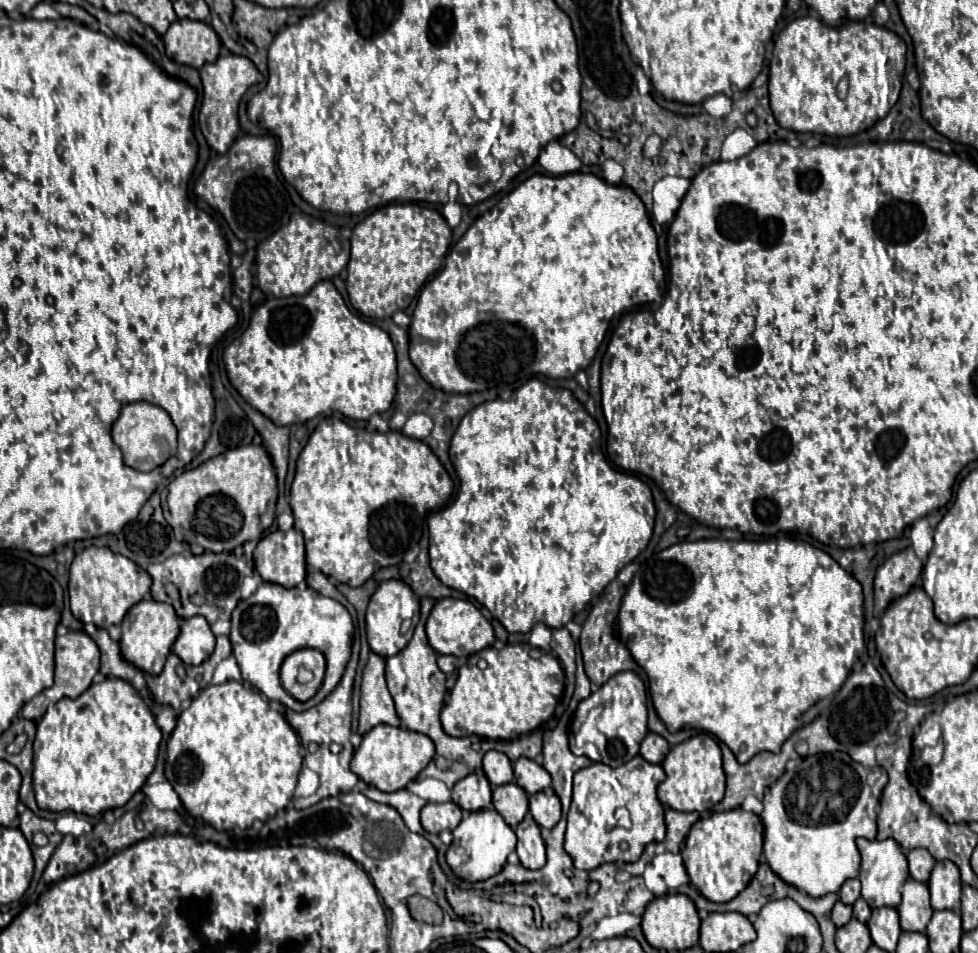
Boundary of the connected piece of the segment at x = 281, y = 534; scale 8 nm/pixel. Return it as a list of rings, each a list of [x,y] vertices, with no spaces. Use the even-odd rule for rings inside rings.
[[[295,529],[269,533],[253,551],[255,571],[267,583],[295,587],[305,579],[303,535]]]

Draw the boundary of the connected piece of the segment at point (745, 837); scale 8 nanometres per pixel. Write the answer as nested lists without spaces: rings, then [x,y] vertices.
[[[731,809],[713,813],[707,819],[699,819],[685,841],[681,857],[685,861],[691,883],[713,903],[727,903],[749,885],[753,879],[759,857],[763,851],[763,823],[757,815],[743,809]]]

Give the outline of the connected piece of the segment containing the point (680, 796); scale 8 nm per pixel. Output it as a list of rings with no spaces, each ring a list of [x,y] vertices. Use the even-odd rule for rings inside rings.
[[[699,733],[679,745],[675,745],[665,761],[663,771],[667,779],[657,787],[657,797],[663,805],[675,811],[703,813],[719,803],[725,795],[725,773],[721,767],[721,749],[709,733]]]

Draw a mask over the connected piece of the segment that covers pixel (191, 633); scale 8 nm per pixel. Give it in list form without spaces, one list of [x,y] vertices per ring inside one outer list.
[[[205,617],[181,621],[181,633],[173,645],[173,653],[187,665],[201,665],[215,649],[215,635]]]

